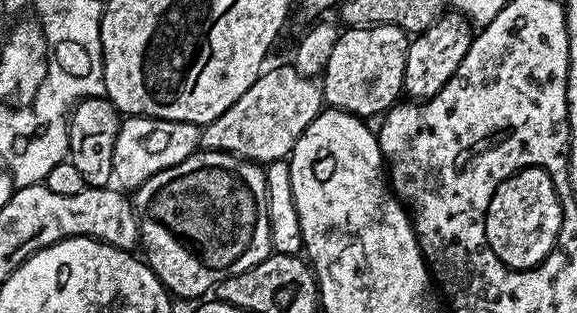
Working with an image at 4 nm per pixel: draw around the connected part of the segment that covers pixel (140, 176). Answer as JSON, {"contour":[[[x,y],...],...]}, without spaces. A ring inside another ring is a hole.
{"contour":[[[130,115],[122,122],[116,135],[113,180],[123,190],[133,191],[152,175],[188,159],[200,145],[199,126],[187,121],[165,121],[159,117]]]}

